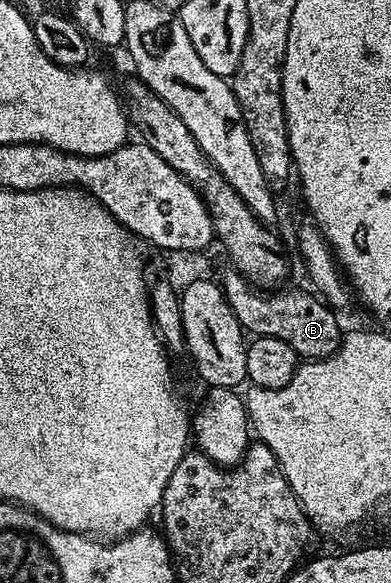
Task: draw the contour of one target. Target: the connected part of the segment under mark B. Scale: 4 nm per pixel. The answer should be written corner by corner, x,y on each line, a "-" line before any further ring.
227,268
221,277
221,285
223,295
229,300
229,308
233,308
233,316
237,316
248,335
285,340
285,344
289,344
289,348
293,348
293,352
303,360
328,358
337,352
343,342
345,330
339,327
339,318
335,315
338,313
322,298
306,289
283,288
278,292
264,292
253,288
252,282
234,268

